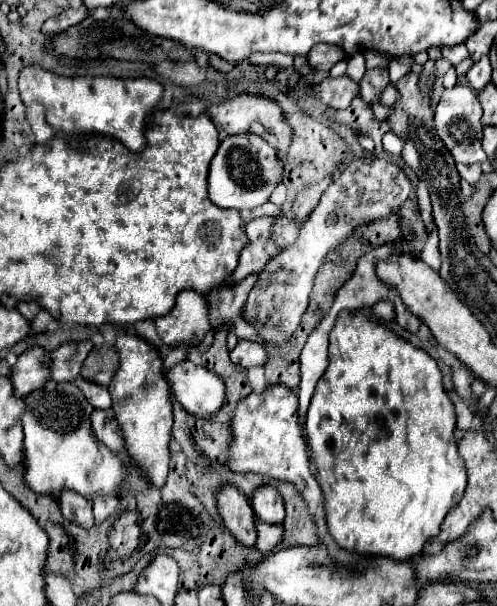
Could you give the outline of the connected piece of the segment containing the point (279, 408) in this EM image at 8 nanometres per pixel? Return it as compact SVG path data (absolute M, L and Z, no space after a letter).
M269 385L261 395L251 393L239 401L237 411L233 415L233 445L231 445L227 465L237 473L255 471L255 473L261 473L261 475L267 475L279 481L293 483L297 491L303 495L303 499L307 501L309 511L319 529L319 539L327 547L329 555L337 559L339 563L351 563L351 561L363 559L361 555L347 553L341 547L337 547L337 543L327 533L321 487L309 469L307 443L303 439L303 429L299 427L299 419L297 419L297 395L289 387Z

